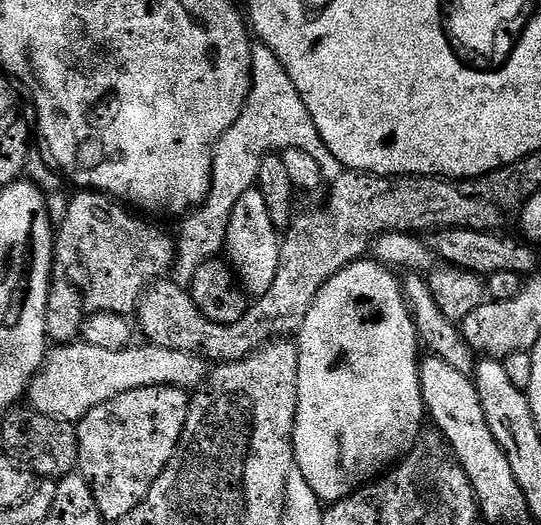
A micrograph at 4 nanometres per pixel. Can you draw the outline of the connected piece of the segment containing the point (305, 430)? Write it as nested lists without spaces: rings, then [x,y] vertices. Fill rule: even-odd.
[[[376,258],[346,263],[325,283],[323,290],[319,290],[299,333],[293,459],[295,467],[311,482],[322,502],[336,502],[352,496],[390,466],[404,461],[408,457],[405,455],[416,446],[425,420],[427,424],[417,356],[417,324],[402,281],[397,281],[396,274],[392,267]]]

